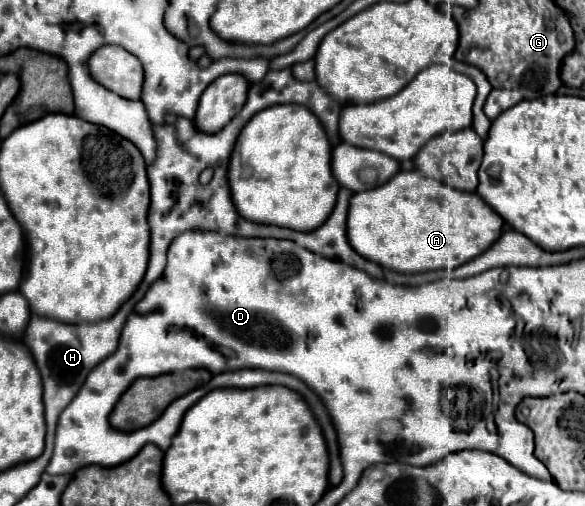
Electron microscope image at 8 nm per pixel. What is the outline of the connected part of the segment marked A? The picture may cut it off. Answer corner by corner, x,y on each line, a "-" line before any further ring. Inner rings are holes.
416,170
398,172
390,182
374,190
352,194
348,208
348,242
366,260
374,260
378,266
398,274
418,274
428,270
454,270
486,250
502,232
502,218
476,194
460,192
444,182
422,178

